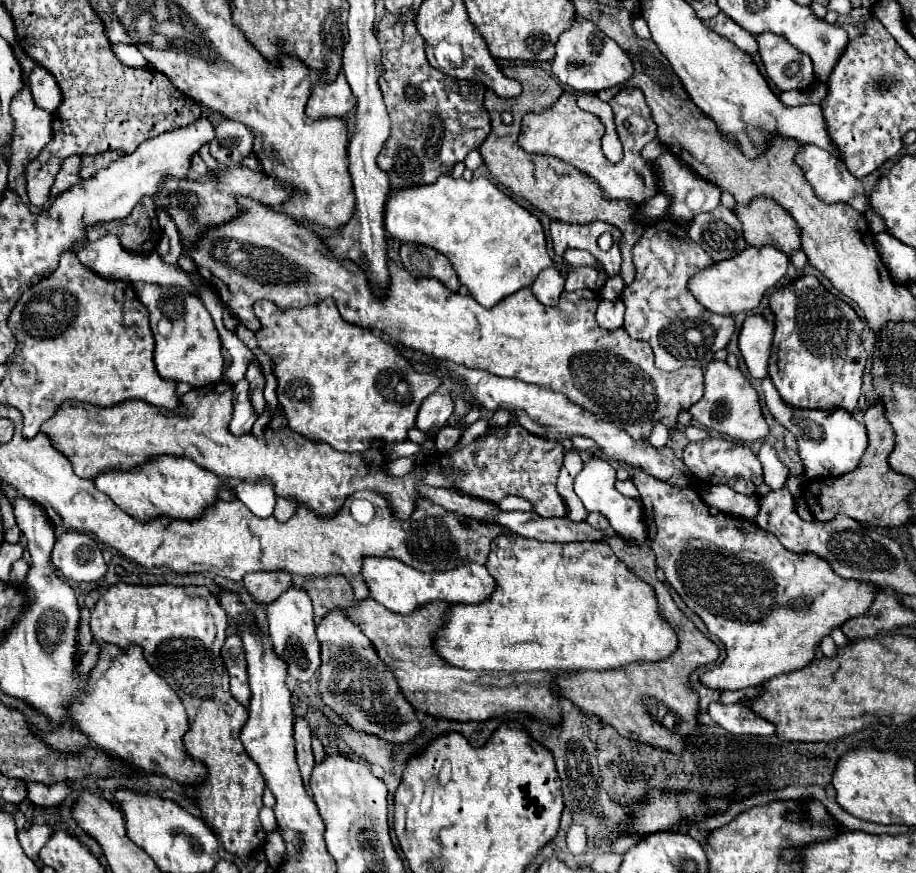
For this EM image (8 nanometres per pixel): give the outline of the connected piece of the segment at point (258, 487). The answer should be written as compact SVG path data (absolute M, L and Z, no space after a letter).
M256 480L256 482L240 482L236 486L236 496L258 516L268 518L274 512L276 496L272 494L270 480Z

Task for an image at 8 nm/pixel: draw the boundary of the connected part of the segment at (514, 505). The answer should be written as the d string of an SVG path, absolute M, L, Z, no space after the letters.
M506 496L500 504L500 510L532 510L532 504L528 500L520 500L520 496Z

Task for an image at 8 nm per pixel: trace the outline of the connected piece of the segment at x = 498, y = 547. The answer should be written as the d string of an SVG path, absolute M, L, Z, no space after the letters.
M516 534L510 536L498 536L492 542L490 556L486 562L488 572L496 580L496 592L492 598L488 598L482 604L454 604L452 612L446 612L446 624L440 636L436 638L436 652L450 662L456 668L466 668L466 670L498 670L498 672L524 672L524 670L562 670L562 672L602 672L602 670L616 670L624 668L628 664L638 664L638 662L660 662L672 656L672 652L678 648L678 636L676 630L664 622L664 616L658 610L658 600L654 594L654 588L640 580L614 552L608 548L608 544L592 544L592 542L580 542L580 544L552 544L552 542L538 542L538 540L528 540Z

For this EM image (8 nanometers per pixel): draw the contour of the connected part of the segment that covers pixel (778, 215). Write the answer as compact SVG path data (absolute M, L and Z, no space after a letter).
M760 196L748 206L738 204L736 216L744 226L744 238L748 246L770 244L788 256L796 250L802 250L800 228L796 220L792 220L792 216L788 216L774 200Z

